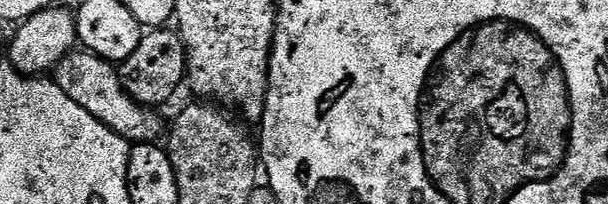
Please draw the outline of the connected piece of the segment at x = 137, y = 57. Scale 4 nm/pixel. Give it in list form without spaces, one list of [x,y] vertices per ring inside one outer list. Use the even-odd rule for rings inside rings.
[[[151,29],[146,32],[133,52],[118,68],[119,79],[123,83],[123,90],[134,103],[140,106],[159,109],[162,103],[167,103],[184,86],[187,79],[187,47],[182,41],[178,30]]]

